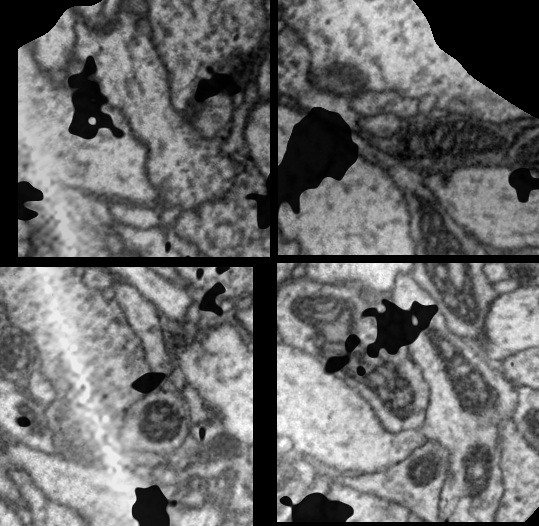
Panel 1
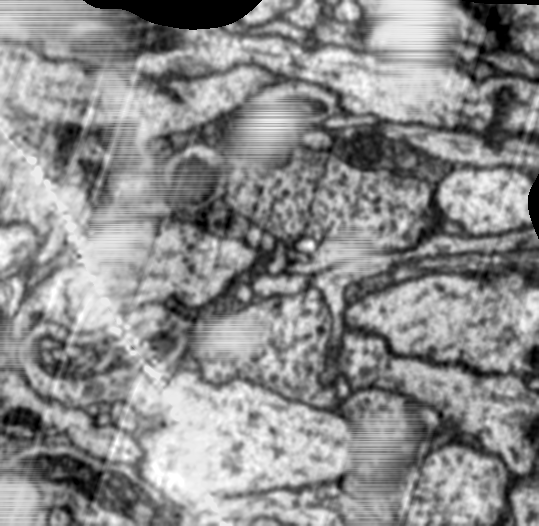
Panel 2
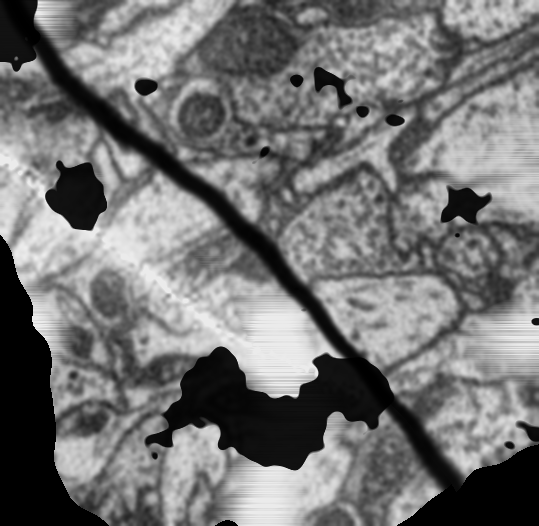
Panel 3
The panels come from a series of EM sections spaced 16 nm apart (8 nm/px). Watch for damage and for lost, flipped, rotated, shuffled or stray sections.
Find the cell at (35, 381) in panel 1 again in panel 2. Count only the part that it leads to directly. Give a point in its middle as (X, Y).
(313, 140)

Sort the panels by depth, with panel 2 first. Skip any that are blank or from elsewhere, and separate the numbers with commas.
2, 3, 1

